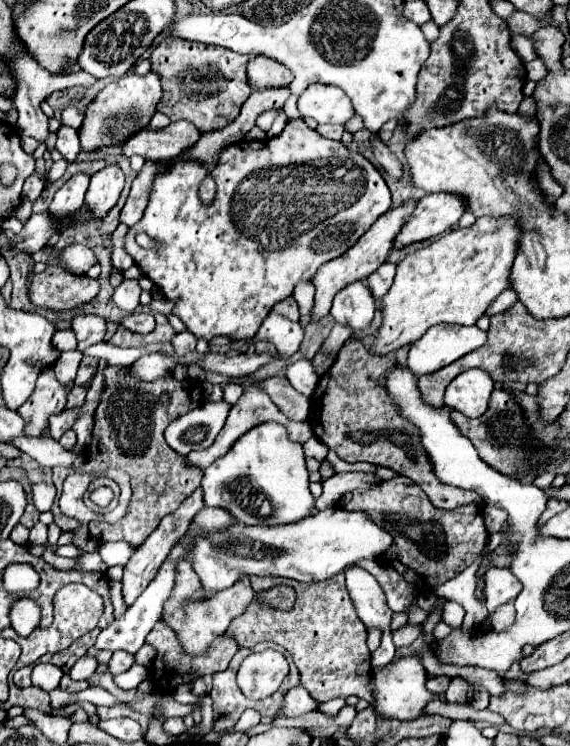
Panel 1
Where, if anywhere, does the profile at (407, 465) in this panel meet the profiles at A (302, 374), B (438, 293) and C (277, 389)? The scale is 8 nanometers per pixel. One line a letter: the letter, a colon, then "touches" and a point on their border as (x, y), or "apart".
A: touches (314, 387)
B: touches (373, 354)
C: touches (309, 408)

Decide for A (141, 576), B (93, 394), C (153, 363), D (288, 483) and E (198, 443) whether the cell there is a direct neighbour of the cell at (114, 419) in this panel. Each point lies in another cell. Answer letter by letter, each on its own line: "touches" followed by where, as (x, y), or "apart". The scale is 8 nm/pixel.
A: touches (165, 516)
B: touches (98, 401)
C: touches (147, 380)
D: touches (201, 478)
E: touches (168, 424)

